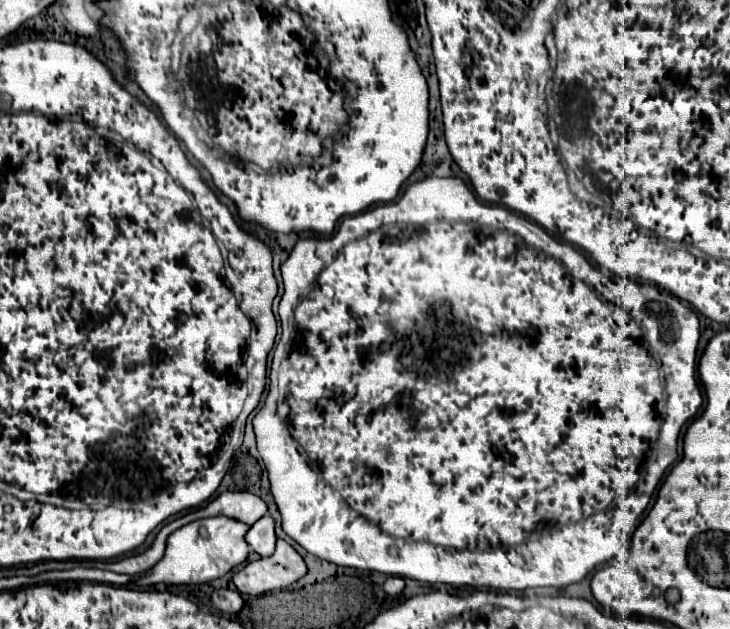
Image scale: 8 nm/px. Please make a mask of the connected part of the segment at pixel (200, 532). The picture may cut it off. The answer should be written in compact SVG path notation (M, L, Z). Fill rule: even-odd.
M208 517L192 521L180 529L176 529L168 537L166 555L146 573L136 577L138 585L156 585L156 583L172 583L172 585L188 585L188 583L208 583L222 575L226 575L236 565L244 563L250 555L250 545L246 543L246 533L250 525L232 519L232 517Z

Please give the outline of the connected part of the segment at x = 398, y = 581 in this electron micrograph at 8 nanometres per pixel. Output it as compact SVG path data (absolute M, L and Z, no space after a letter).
M388 577L384 583L384 591L388 595L398 595L404 591L404 579L402 577Z

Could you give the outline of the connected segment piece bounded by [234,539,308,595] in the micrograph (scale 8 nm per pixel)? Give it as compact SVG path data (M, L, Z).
M278 539L274 555L272 555L272 557L262 557L262 559L252 561L252 563L246 563L246 567L240 569L240 571L234 575L234 583L236 583L236 587L238 587L238 591L240 591L242 595L264 595L264 593L268 593L268 591L284 589L284 587L296 583L296 581L302 579L306 573L308 573L308 567L306 567L304 559L300 557L300 553L298 553L290 543L286 543L284 539Z

